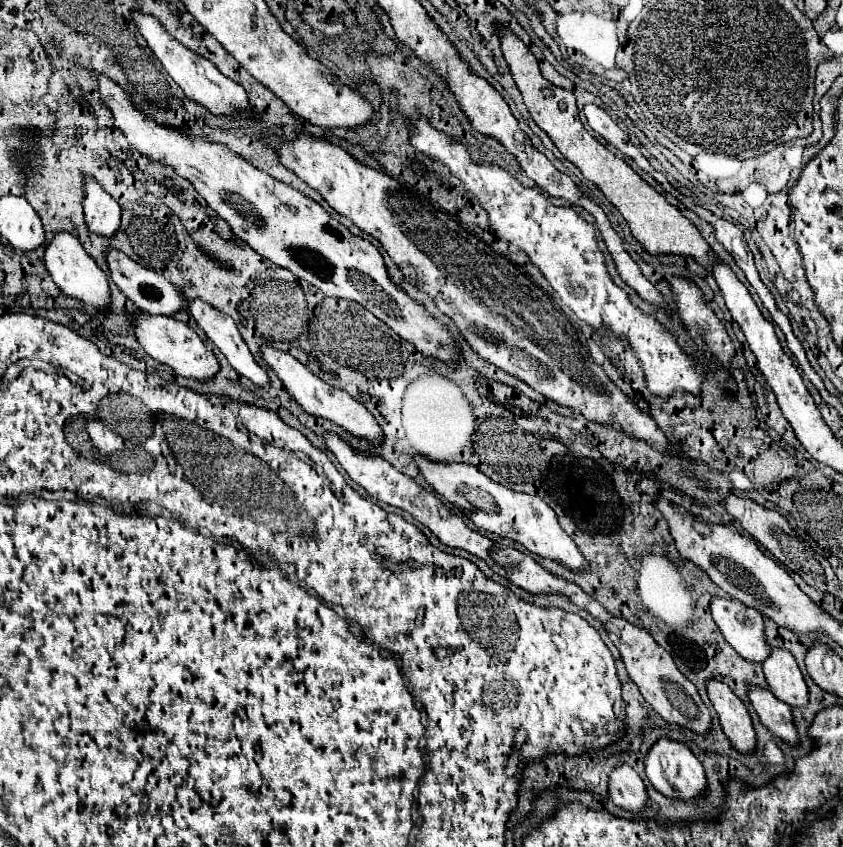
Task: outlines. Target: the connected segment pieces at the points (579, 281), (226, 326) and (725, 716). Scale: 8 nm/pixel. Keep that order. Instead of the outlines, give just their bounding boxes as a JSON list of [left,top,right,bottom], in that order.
[[410,117,708,397],[188,299,270,387],[708,679,756,755]]

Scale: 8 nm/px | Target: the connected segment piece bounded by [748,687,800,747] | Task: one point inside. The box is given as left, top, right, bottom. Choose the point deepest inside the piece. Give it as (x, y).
(777, 716)

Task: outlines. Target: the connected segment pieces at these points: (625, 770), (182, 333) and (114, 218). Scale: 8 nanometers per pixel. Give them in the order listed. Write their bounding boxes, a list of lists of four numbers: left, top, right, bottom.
[[610,765,648,813],[134,315,220,381],[84,177,120,239]]

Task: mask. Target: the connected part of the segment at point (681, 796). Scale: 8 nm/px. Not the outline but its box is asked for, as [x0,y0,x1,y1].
[646,739,708,801]

